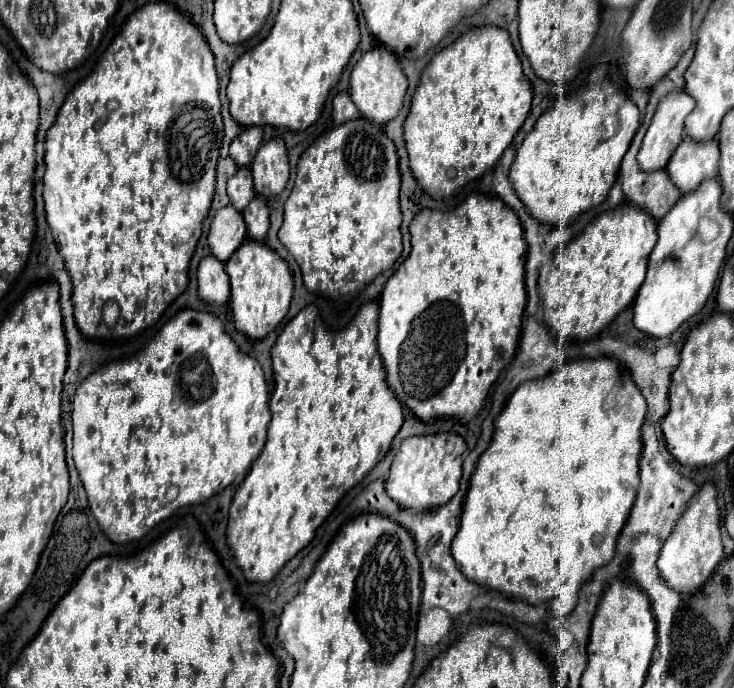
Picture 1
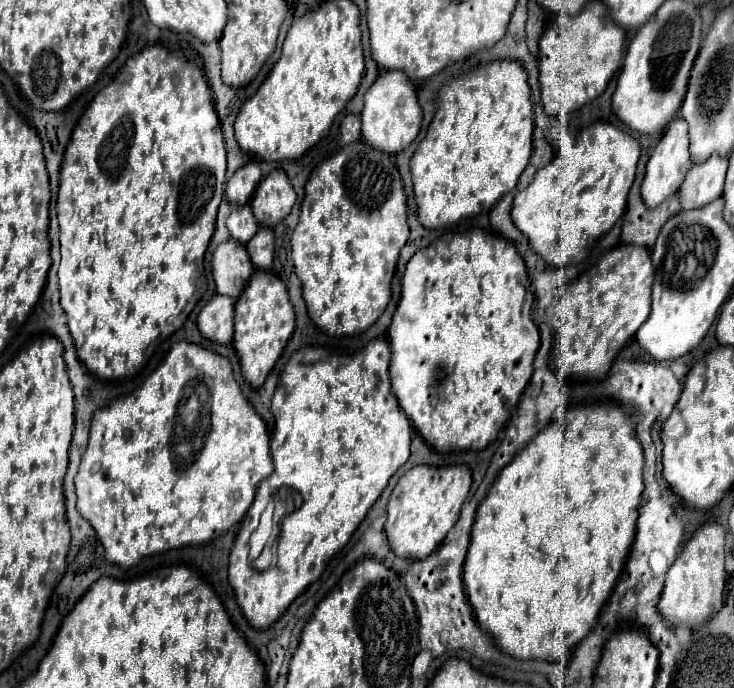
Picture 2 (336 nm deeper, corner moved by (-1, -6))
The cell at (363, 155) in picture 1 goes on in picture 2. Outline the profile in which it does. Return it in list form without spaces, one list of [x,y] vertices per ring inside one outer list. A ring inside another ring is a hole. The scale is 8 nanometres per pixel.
[[[356,141],[336,155],[328,157],[314,169],[306,185],[306,197],[300,209],[300,221],[292,233],[292,259],[298,279],[302,281],[304,301],[310,319],[328,335],[364,333],[384,313],[392,297],[392,277],[400,249],[408,239],[406,195],[400,173],[390,155]]]

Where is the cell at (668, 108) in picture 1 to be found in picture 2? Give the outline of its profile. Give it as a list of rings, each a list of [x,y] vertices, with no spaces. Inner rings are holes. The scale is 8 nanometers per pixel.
[[[676,117],[670,123],[670,127],[666,129],[666,133],[662,135],[658,147],[654,149],[654,153],[648,161],[646,175],[642,181],[642,199],[646,201],[646,205],[660,205],[662,201],[666,201],[666,197],[674,195],[680,189],[690,167],[692,167],[692,161],[690,161],[690,153],[688,153],[688,125],[682,117]]]

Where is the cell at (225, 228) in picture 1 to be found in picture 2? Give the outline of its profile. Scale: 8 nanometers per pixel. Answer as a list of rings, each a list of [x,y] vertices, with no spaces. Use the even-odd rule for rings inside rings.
[[[234,239],[218,245],[212,259],[212,275],[216,281],[216,293],[238,299],[254,273],[254,265],[246,253],[246,247]]]

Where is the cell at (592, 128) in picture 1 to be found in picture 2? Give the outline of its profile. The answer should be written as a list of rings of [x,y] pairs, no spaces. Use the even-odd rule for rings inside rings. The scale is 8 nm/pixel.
[[[594,123],[586,131],[580,133],[578,143],[574,149],[562,149],[550,165],[540,169],[540,173],[532,179],[532,183],[514,197],[512,217],[514,225],[522,229],[522,235],[528,237],[530,247],[538,253],[548,265],[566,267],[584,261],[590,255],[590,245],[594,245],[602,235],[606,235],[618,217],[626,209],[626,197],[630,185],[636,177],[636,165],[640,159],[640,145],[638,141],[624,133],[622,129],[610,123]]]

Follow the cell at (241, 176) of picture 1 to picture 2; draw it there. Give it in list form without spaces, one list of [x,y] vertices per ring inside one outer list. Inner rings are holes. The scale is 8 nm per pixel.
[[[248,205],[244,207],[234,207],[230,217],[228,217],[228,229],[230,229],[230,237],[238,243],[246,243],[250,241],[250,237],[254,237],[254,233],[260,229],[258,221],[252,215],[252,209]]]

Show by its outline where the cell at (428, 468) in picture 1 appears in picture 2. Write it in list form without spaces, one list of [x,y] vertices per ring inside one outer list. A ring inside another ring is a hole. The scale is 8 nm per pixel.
[[[466,465],[412,467],[404,477],[400,477],[388,501],[388,519],[384,523],[384,533],[390,549],[398,557],[406,559],[422,559],[428,557],[434,549],[438,549],[438,545],[442,545],[442,541],[446,539],[448,531],[460,519],[460,509],[468,497],[470,483],[472,477]]]

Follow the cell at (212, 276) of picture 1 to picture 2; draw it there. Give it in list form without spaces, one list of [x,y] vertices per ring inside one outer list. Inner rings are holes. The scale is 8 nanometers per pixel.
[[[214,295],[198,313],[198,329],[212,343],[228,345],[232,341],[232,327],[234,327],[234,299],[230,297]]]

